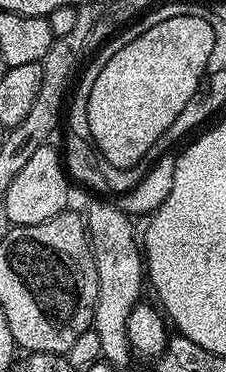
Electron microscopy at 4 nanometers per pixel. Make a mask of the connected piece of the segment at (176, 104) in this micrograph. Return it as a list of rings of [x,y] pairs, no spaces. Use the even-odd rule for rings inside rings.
[[[172,19],[154,28],[148,35],[143,35],[137,43],[133,43],[121,55],[115,55],[110,66],[95,83],[94,94],[90,102],[90,123],[97,136],[98,143],[110,160],[117,167],[137,165],[145,160],[148,149],[172,125],[172,121],[180,116],[184,105],[198,95],[206,75],[207,55],[210,54],[210,28],[198,19]]]

